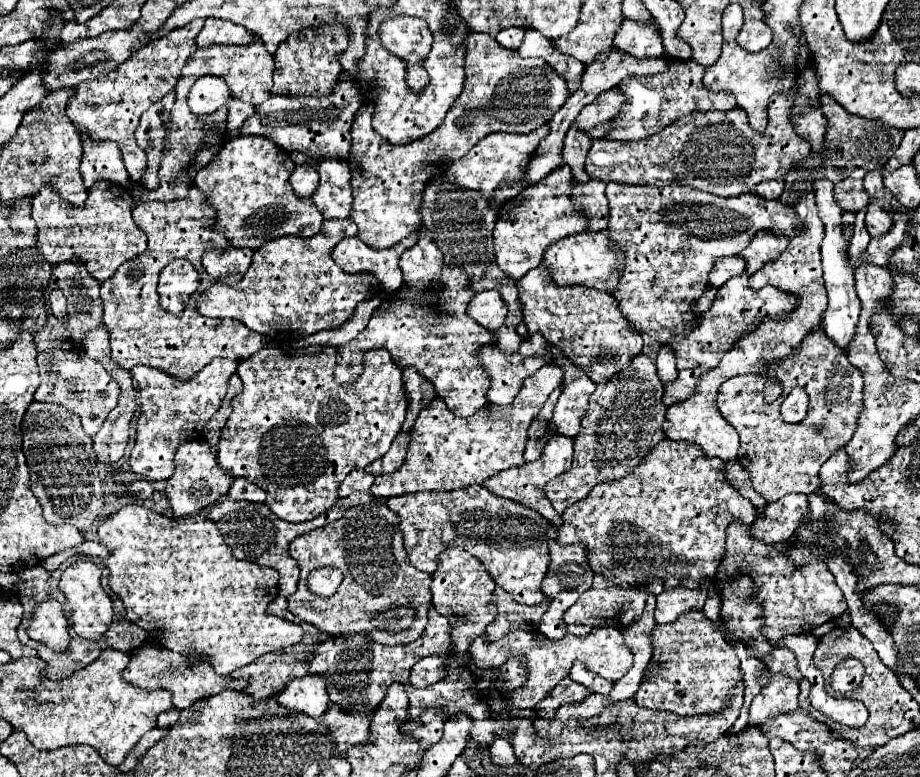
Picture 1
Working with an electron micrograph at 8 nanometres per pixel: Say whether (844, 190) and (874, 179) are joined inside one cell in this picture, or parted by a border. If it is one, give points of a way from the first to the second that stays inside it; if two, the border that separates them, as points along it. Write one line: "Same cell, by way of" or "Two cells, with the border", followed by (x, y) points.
Two cells, with the border (867, 171), (863, 183), (864, 188), (866, 188), (872, 200)

